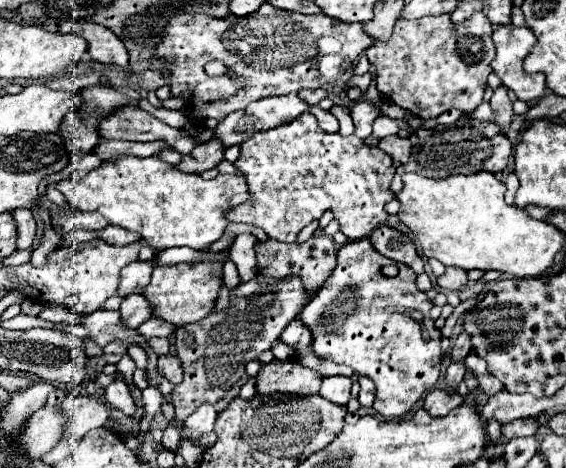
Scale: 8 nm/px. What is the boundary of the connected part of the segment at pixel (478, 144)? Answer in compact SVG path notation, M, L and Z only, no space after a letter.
M504 133L498 135L486 135L482 139L472 139L472 141L460 141L460 143L428 143L428 145L416 145L414 147L414 155L406 165L400 165L396 169L396 175L390 183L390 191L396 195L402 189L402 175L404 173L418 173L422 177L430 177L430 179L446 179L450 175L470 175L470 173L478 173L478 171L490 171L490 173L498 173L506 167L508 157L512 153L512 143Z

